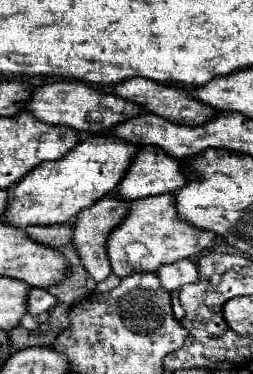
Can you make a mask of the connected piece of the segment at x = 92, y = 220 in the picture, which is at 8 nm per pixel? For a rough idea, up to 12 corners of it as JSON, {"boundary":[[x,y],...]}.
{"boundary":[[106,195],[78,213],[78,257],[96,283],[112,273],[106,239],[128,205]]}

